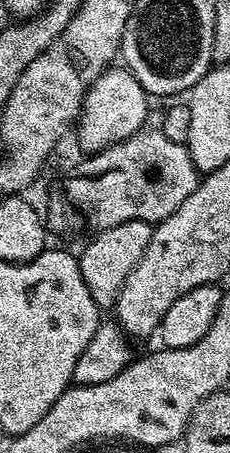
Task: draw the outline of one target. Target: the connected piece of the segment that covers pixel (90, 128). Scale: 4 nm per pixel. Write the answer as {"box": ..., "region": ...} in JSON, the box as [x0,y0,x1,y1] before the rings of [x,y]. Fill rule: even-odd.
{"box":[76,67,148,154],"region":[[[111,67],[102,72],[86,92],[86,98],[82,100],[82,112],[76,122],[78,145],[83,149],[83,154],[100,153],[109,145],[117,145],[118,142],[128,139],[147,124],[146,101],[148,102],[148,94],[130,74],[129,69]]]}

